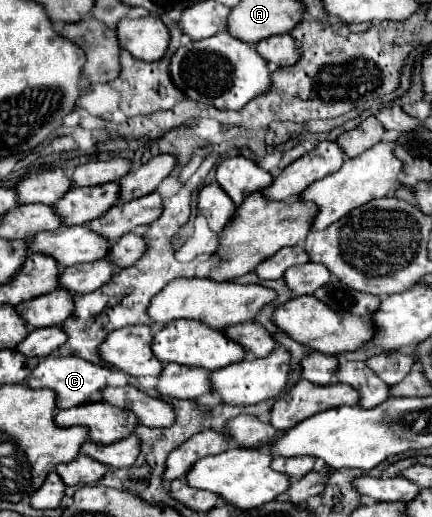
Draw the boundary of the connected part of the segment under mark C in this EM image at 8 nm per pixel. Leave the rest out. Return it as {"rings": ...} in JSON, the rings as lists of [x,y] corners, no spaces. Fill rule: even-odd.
{"rings":[[[46,356],[40,360],[40,364],[34,368],[34,372],[30,374],[30,378],[24,382],[30,388],[50,388],[56,394],[56,408],[74,408],[92,400],[98,400],[96,394],[102,392],[102,388],[106,386],[106,378],[112,370],[108,370],[106,366],[98,366],[98,364],[90,364],[82,358],[56,358],[56,356]]]}

